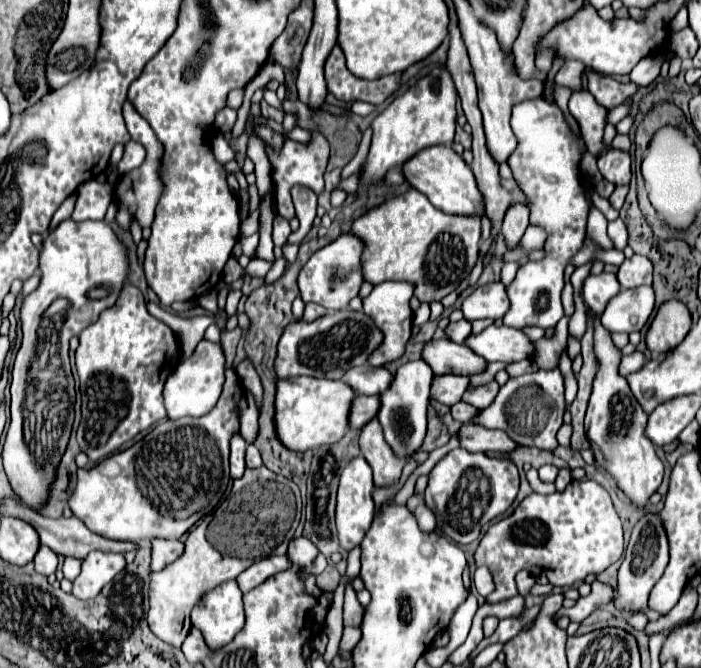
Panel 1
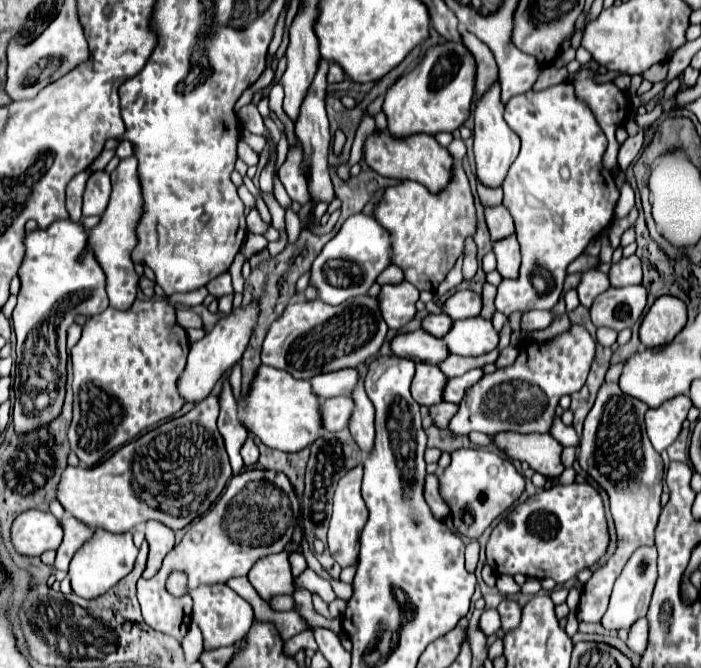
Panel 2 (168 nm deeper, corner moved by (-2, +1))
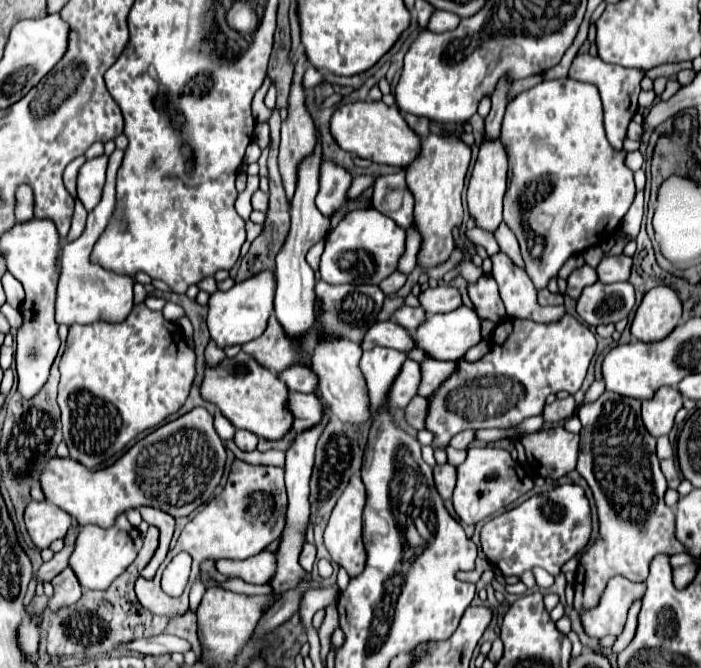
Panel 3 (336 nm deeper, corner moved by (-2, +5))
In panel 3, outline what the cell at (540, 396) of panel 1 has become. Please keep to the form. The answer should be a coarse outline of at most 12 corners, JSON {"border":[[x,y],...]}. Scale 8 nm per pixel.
{"border":[[572,315],[506,319],[430,399],[432,447],[512,429],[576,393],[596,353]]}

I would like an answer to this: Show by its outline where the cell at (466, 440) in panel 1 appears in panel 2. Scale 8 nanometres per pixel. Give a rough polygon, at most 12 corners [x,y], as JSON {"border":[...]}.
{"border":[[498,433],[494,443],[556,479],[562,445],[548,433]]}

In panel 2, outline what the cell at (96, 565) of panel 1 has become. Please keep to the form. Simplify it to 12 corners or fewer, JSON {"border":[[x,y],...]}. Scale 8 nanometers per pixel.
{"border":[[94,529],[70,563],[72,591],[100,597],[132,571],[130,531]]}

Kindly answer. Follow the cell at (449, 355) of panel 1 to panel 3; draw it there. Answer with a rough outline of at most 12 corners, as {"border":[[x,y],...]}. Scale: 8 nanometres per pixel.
{"border":[[394,321],[366,333],[362,349],[376,345],[404,353],[418,347],[412,333]]}

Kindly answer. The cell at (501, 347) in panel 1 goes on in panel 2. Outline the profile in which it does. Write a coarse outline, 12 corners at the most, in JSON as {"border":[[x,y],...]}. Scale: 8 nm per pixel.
{"border":[[484,317],[452,321],[442,337],[448,353],[484,355],[498,331]]}

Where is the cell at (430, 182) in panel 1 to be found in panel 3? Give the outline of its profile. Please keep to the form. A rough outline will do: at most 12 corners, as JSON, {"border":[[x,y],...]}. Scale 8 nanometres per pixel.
{"border":[[342,105],[336,143],[362,159],[408,167],[422,141],[398,107]]}

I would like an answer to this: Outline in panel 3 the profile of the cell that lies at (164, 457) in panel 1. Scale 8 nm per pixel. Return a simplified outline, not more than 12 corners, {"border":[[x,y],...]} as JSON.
{"border":[[204,407],[114,465],[54,457],[46,499],[80,525],[156,507],[186,517],[220,485],[226,447]]}

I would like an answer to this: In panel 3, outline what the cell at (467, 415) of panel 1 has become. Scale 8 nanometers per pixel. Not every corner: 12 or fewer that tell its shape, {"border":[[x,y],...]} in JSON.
{"border":[[414,397],[406,407],[412,427],[426,429],[430,401]]}

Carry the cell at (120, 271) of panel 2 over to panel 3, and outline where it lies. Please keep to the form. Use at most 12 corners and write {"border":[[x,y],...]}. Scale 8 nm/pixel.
{"border":[[122,149],[102,201],[64,245],[56,321],[116,323],[134,307],[134,279],[90,261],[116,211]]}

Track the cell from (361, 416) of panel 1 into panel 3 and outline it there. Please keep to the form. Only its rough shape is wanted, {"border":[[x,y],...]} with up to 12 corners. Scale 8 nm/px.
{"border":[[290,393],[294,431],[318,425],[326,401],[318,395]]}

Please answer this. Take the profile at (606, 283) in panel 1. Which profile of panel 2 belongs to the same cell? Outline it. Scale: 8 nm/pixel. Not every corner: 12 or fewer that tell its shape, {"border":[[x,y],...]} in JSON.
{"border":[[582,273],[578,299],[590,307],[594,297],[610,287],[606,273]]}

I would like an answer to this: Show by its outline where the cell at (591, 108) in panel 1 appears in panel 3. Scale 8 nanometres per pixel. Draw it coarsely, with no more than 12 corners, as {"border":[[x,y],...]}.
{"border":[[576,55],[568,77],[598,87],[606,137],[622,151],[644,71]]}

